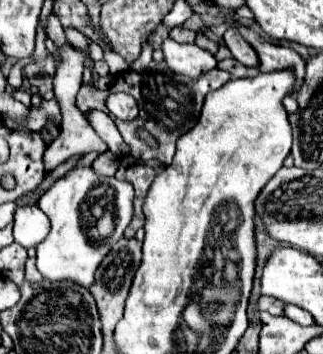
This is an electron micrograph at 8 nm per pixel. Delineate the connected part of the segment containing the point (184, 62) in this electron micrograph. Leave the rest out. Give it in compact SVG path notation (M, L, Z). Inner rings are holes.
M166 39L164 45L164 59L168 63L168 67L180 75L188 75L188 77L200 77L202 73L214 69L218 65L216 57L198 47L196 43L174 43L172 39Z

